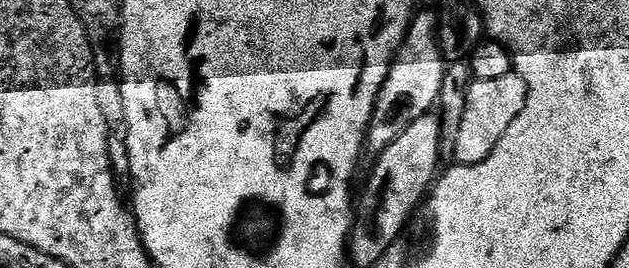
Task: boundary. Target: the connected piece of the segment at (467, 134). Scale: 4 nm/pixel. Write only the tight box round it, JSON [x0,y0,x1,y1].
[452,72,527,165]

